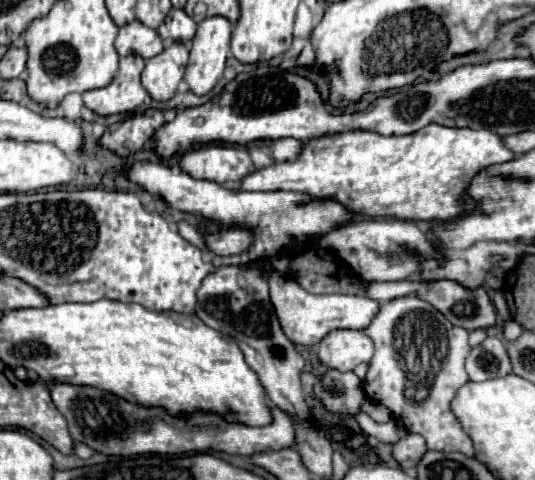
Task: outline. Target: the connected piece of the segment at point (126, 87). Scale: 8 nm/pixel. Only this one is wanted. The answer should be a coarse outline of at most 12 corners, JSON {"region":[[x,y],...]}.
{"region":[[120,59],[112,83],[84,93],[84,105],[106,117],[144,103],[144,59]]}

